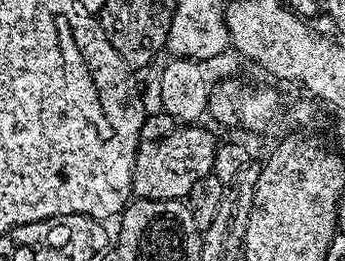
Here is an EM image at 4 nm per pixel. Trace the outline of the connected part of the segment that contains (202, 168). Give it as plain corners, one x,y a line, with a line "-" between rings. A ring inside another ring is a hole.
168,114
146,116
140,130
140,140
136,148
136,162
131,164
131,192
135,198
149,200
186,199
189,188
197,184
205,176
209,176
215,169
215,151
217,138
207,130
202,130
199,124
184,124

